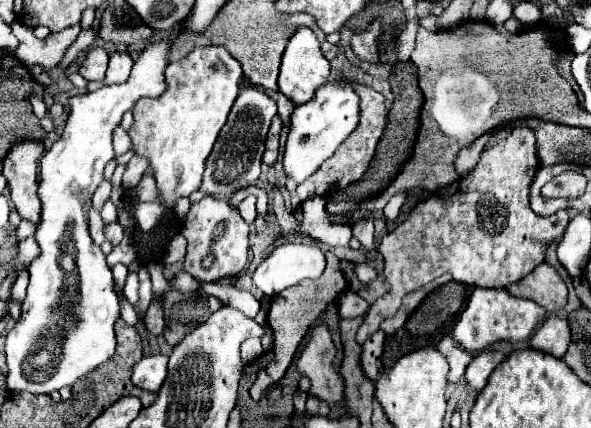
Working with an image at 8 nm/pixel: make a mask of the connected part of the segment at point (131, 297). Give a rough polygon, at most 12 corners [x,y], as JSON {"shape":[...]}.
{"shape":[[133,272],[125,284],[125,296],[133,306],[139,302],[139,278]]}

